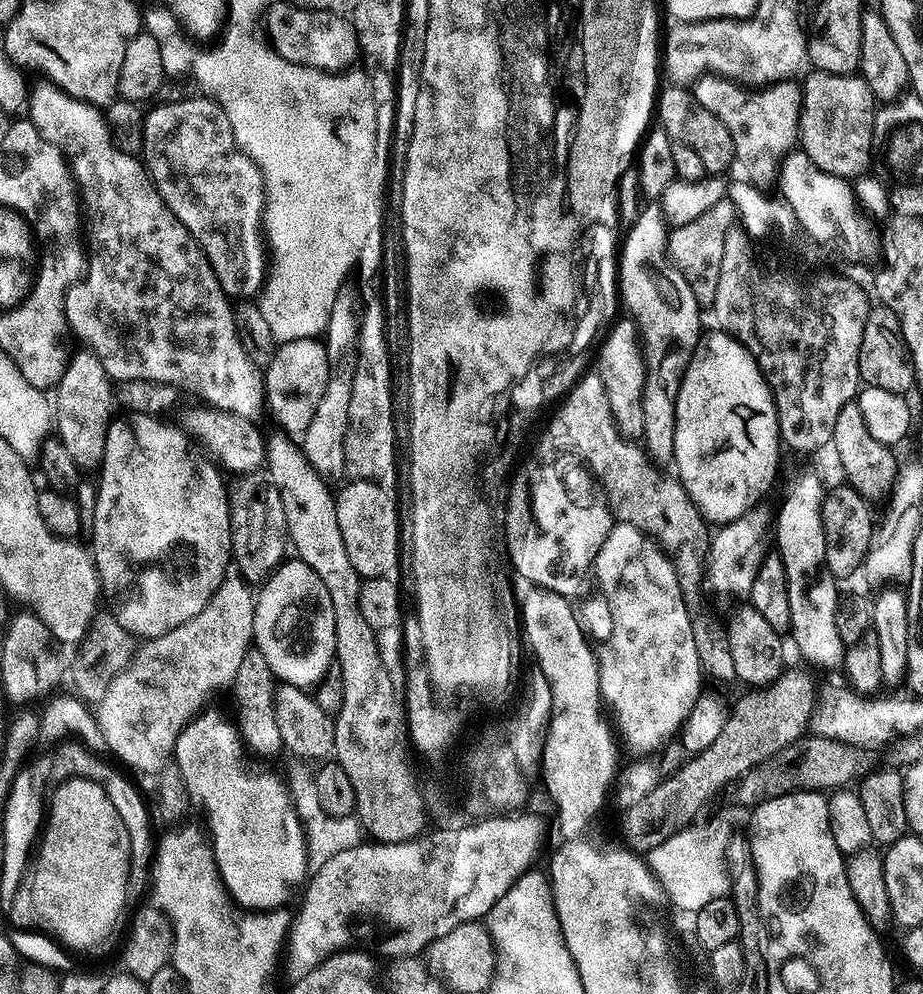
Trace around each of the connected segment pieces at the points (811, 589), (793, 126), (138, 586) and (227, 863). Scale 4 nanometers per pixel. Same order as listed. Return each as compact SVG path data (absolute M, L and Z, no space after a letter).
M804 472L784 492L784 502L780 510L774 514L774 548L782 558L782 566L786 570L786 590L790 598L790 637L796 643L796 648L816 668L844 667L844 654L846 646L842 638L838 638L838 622L836 611L842 599L839 592L838 581L830 574L826 566L826 534L822 526L822 510L824 509L824 497L826 487L812 472Z
M709 74L691 85L690 91L710 114L714 114L714 118L721 120L726 130L730 130L739 167L748 171L752 179L749 181L756 186L775 185L781 160L797 147L800 139L801 85L789 78L753 90L727 76Z
M147 412L120 415L108 428L104 461L98 469L100 489L92 512L90 551L100 571L103 591L112 595L111 615L132 636L150 641L203 612L230 571L233 557L229 489L226 484L224 488L221 469L194 447L183 427L175 428L159 415Z
M200 716L188 723L178 734L174 767L186 782L191 803L196 806L200 804L205 818L208 819L207 831L210 833L212 855L216 858L220 881L224 883L229 896L244 910L280 910L291 898L292 891L296 887L299 889L310 876L306 831L294 804L292 808L294 796L289 785L268 772L261 776L251 776L240 757L240 746L242 747L241 733L235 727L232 729L228 724L215 724L214 721Z

